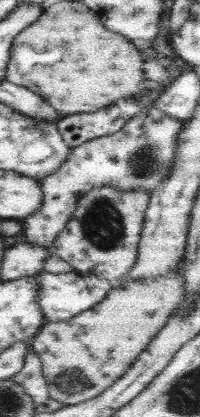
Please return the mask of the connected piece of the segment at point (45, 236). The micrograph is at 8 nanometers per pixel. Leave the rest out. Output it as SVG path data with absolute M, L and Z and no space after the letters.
M141 108L135 115L131 116L124 124L123 129L117 130L113 134L101 135L85 141L70 148L67 159L59 166L57 171L51 175L38 180L42 193L41 205L37 212L27 215L20 221L20 228L25 236L25 243L52 249L53 241L57 238L59 231L67 220L71 218L71 212L75 211L77 199L84 193L91 191L94 187L110 185L114 189L129 191L131 189L146 189L153 191L161 183L161 180L168 174L173 165L173 158L176 152L176 137L182 128L180 119L169 117L166 113L155 108Z

